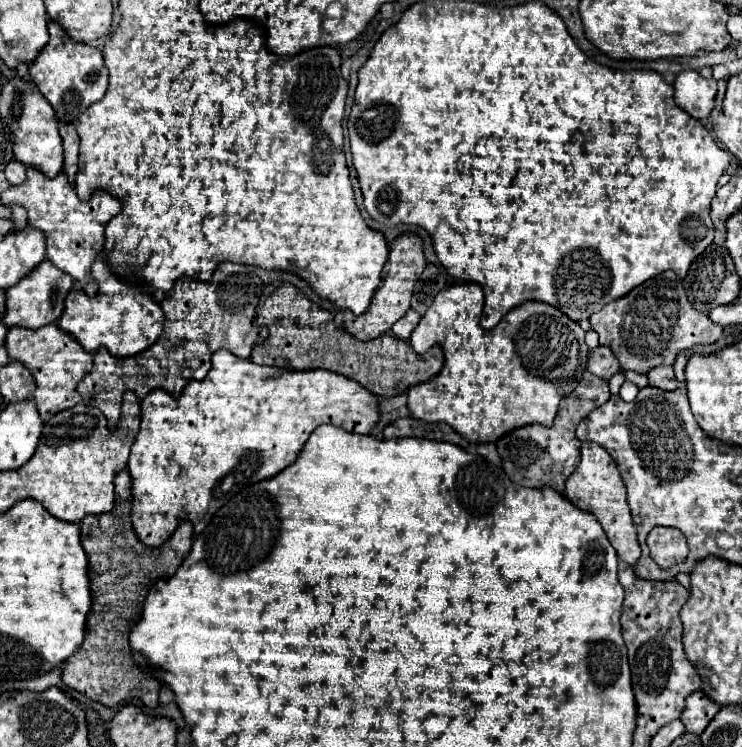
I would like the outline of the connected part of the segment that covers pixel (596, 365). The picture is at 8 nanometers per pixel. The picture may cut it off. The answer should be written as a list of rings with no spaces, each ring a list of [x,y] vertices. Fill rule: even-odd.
[[[598,346],[590,358],[588,358],[588,370],[604,380],[612,378],[616,372],[620,372],[620,364],[612,352],[608,352],[606,346]]]

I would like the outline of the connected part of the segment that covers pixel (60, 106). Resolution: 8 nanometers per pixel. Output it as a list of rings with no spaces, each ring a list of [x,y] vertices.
[[[54,22],[48,24],[50,42],[38,54],[38,60],[30,66],[30,76],[42,96],[50,102],[56,112],[56,120],[74,124],[80,114],[94,102],[98,102],[108,88],[108,70],[102,62],[102,52],[94,52],[94,46],[72,42],[66,32]]]

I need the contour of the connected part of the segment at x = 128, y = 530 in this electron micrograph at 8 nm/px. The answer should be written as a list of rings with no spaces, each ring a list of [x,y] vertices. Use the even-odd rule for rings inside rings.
[[[122,470],[114,478],[114,508],[108,514],[88,516],[80,522],[80,540],[88,556],[88,578],[92,608],[86,618],[86,638],[70,660],[62,664],[62,682],[104,706],[120,706],[126,700],[140,700],[146,708],[158,706],[160,684],[146,670],[138,668],[130,656],[128,630],[142,616],[142,604],[148,590],[162,578],[174,576],[192,548],[192,524],[182,522],[174,536],[160,548],[144,546],[130,522],[132,478]]]

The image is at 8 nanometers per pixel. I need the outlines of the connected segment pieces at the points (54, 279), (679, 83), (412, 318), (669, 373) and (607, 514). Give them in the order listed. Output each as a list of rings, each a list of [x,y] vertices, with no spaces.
[[[46,260],[40,262],[26,280],[20,280],[14,288],[6,290],[6,314],[2,318],[2,324],[6,328],[22,326],[22,328],[38,330],[46,324],[56,322],[62,316],[64,300],[72,288],[72,284],[74,284],[74,280],[70,280],[70,276],[66,276],[64,272],[58,272],[58,268],[54,268],[54,264],[46,264]]]
[[[682,70],[674,80],[676,104],[694,118],[710,116],[716,98],[716,80],[702,78],[696,70]]]
[[[410,310],[402,320],[398,320],[398,322],[392,326],[392,332],[394,332],[396,338],[408,340],[410,334],[412,334],[412,330],[418,326],[418,322],[420,322],[420,314],[416,314],[414,310]]]
[[[672,366],[652,368],[648,372],[648,380],[650,380],[650,386],[660,388],[660,390],[676,390],[678,388],[678,382],[676,382],[676,376],[674,376]]]
[[[584,442],[582,448],[580,448],[580,454],[582,454],[582,460],[580,460],[576,472],[566,480],[564,496],[576,508],[594,514],[594,518],[600,522],[606,536],[610,538],[610,544],[614,546],[618,558],[624,560],[626,564],[634,566],[640,558],[640,546],[638,546],[638,540],[636,540],[630,508],[626,504],[626,494],[624,494],[626,490],[624,490],[618,466],[610,458],[610,454],[604,452],[604,448],[594,444],[594,442]]]

